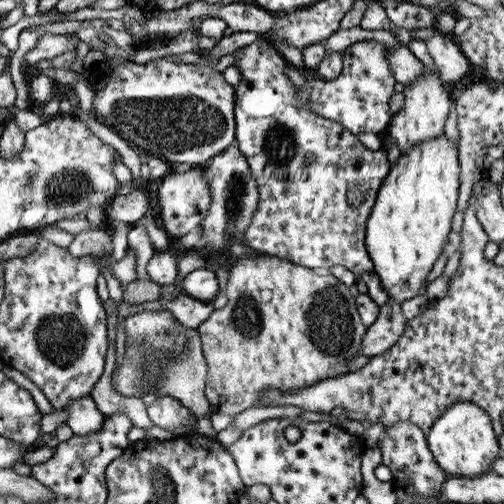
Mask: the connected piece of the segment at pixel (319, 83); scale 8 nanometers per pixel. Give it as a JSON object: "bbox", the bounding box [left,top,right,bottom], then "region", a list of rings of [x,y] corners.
{"bbox":[295,40,395,136],"region":[[[374,40],[360,41],[348,46],[342,52],[344,66],[338,76],[338,80],[326,80],[317,71],[303,70],[306,78],[306,86],[302,90],[295,90],[297,99],[322,118],[328,118],[334,122],[339,122],[344,129],[348,129],[352,134],[366,134],[372,132],[379,136],[383,135],[386,128],[392,122],[393,113],[390,110],[390,98],[395,94],[395,79],[389,66],[387,50],[379,42]]]}

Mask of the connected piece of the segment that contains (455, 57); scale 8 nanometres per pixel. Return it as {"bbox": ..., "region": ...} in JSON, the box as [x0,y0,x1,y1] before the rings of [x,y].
{"bbox":[425,29,472,83],"region":[[[433,29],[430,39],[425,41],[428,52],[434,60],[441,80],[454,83],[463,78],[470,70],[472,63],[462,52],[460,45],[452,34],[438,32]]]}

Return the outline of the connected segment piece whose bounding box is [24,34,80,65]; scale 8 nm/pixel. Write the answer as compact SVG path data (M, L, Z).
M44 34L38 39L38 44L24 57L24 62L37 65L40 60L50 60L76 48L75 42L80 38L76 35Z

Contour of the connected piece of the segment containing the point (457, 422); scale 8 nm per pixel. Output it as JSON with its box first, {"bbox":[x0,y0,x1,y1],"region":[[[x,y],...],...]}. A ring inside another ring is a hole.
{"bbox":[426,400,502,477],"region":[[[459,400],[448,407],[430,427],[426,436],[434,460],[447,475],[476,477],[476,475],[487,474],[491,471],[492,462],[502,456],[499,438],[493,430],[490,415],[473,402]]]}

